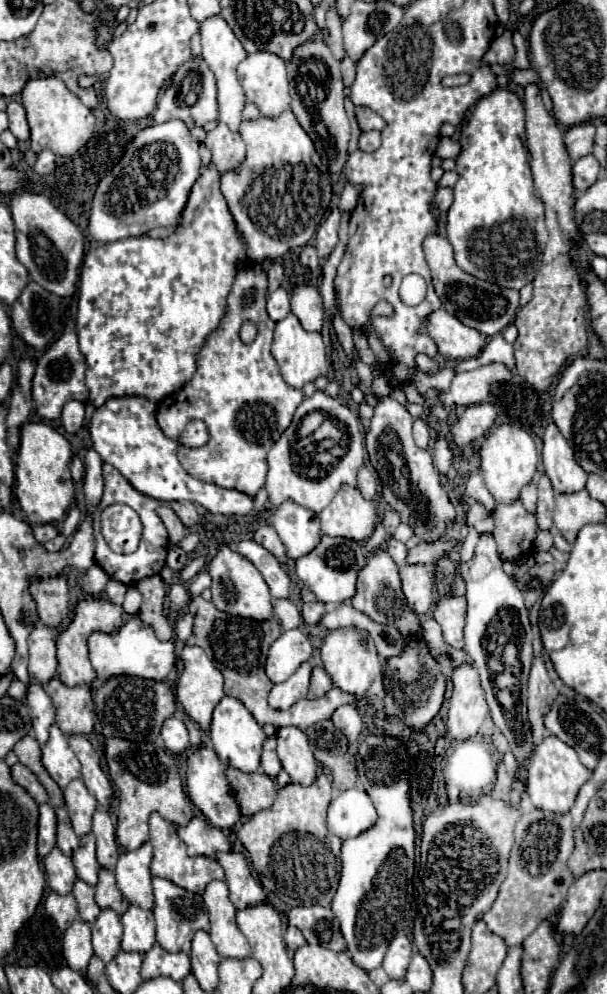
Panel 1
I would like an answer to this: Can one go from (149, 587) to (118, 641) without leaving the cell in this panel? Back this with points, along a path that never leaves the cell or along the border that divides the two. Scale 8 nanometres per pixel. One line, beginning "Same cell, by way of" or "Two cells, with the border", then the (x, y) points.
Two cells, with the border (138, 615), (139, 620), (141, 620), (143, 624), (150, 626), (154, 630), (155, 636), (159, 640), (175, 640)

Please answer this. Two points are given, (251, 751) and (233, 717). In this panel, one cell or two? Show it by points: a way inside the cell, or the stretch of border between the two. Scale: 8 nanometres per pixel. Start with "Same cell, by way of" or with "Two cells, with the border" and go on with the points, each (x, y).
Same cell, by way of (251, 755), (234, 751)

